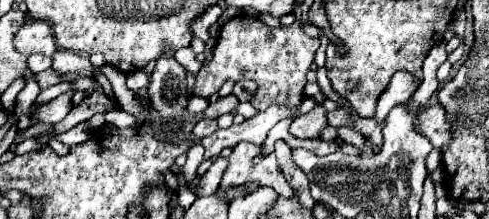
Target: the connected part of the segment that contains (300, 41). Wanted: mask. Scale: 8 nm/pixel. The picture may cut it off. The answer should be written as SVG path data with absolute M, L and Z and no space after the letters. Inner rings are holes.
M234 16L220 28L220 38L214 46L212 62L204 64L196 76L196 84L192 88L194 96L212 96L220 90L222 82L226 80L254 80L258 84L256 96L252 100L254 108L262 110L268 108L268 104L288 104L296 106L302 102L302 90L306 84L306 72L310 70L314 62L314 54L320 46L318 38L310 38L300 22L294 22L290 26L278 26L270 28L258 18L252 16Z

